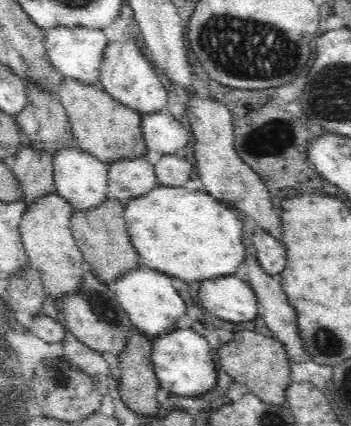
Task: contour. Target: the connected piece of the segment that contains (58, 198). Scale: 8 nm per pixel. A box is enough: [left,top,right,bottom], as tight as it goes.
[20,190,86,305]

